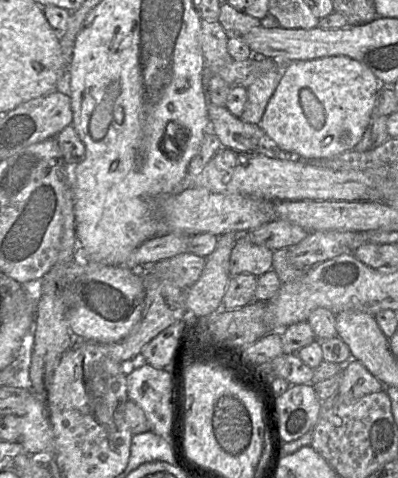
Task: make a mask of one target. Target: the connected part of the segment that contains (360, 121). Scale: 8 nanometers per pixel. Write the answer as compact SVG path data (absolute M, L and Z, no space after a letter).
M348 56L292 61L283 64L282 78L258 125L270 142L289 156L305 161L329 159L353 150L370 123L372 134L372 117L380 85L380 81L365 64Z

